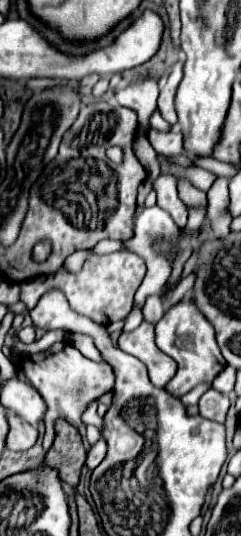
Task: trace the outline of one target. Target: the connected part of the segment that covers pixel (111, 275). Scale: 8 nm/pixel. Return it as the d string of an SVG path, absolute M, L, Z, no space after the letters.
M115 252L115 254L107 254L107 256L91 254L79 274L67 274L65 268L61 268L57 274L39 276L39 278L23 282L21 284L23 286L23 302L31 310L37 304L37 300L43 296L43 292L47 292L53 286L59 286L65 290L71 310L91 318L93 322L107 326L107 320L117 322L117 320L123 320L131 312L135 292L137 292L144 276L145 262L137 254L131 254L131 252Z

